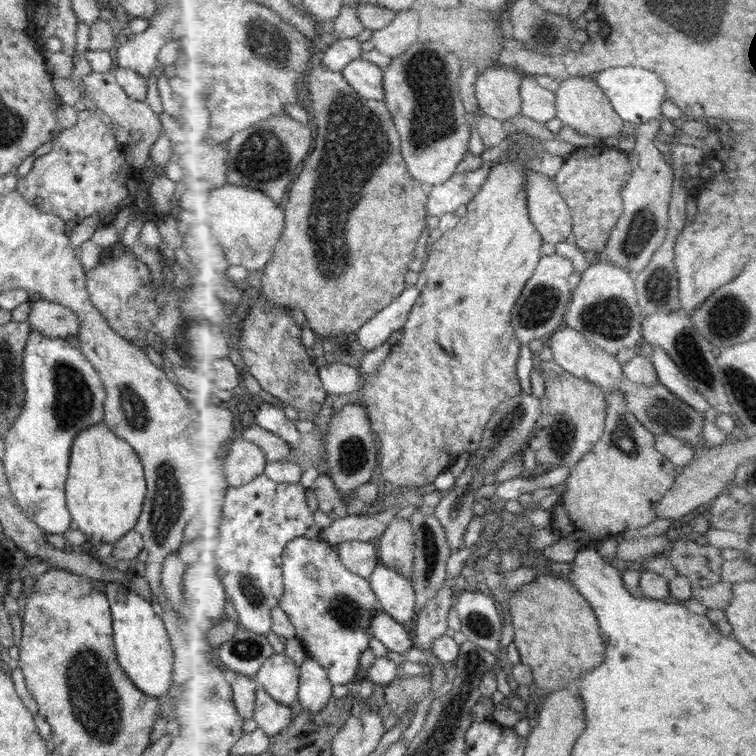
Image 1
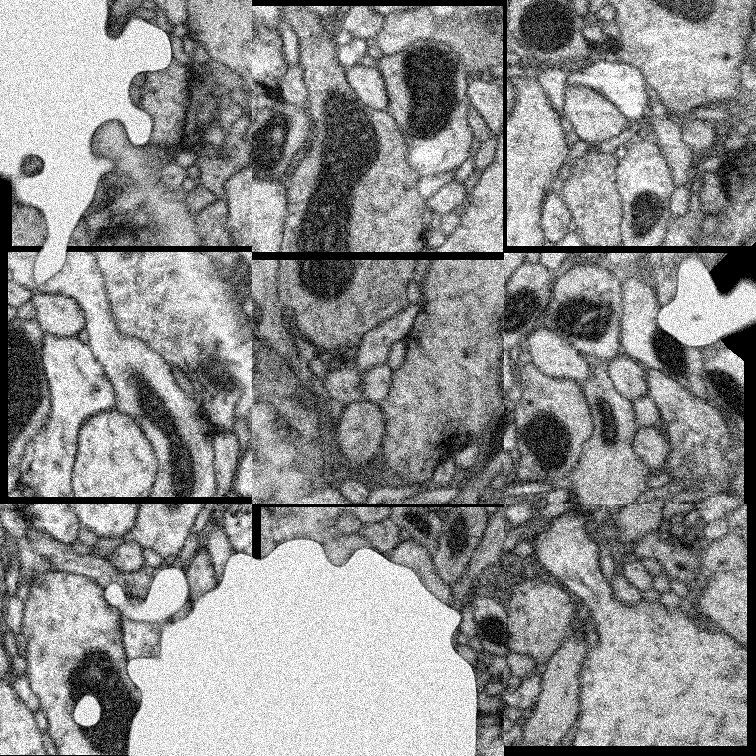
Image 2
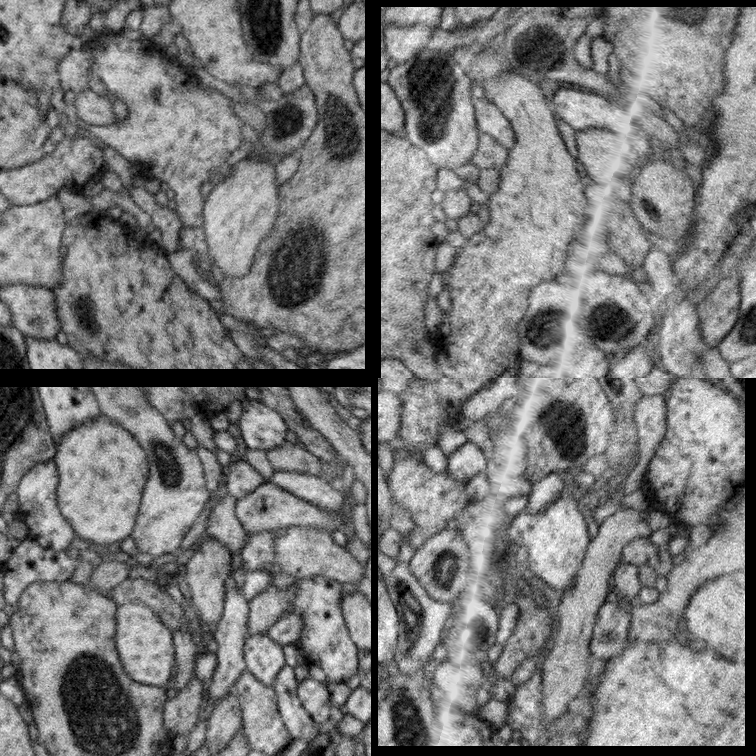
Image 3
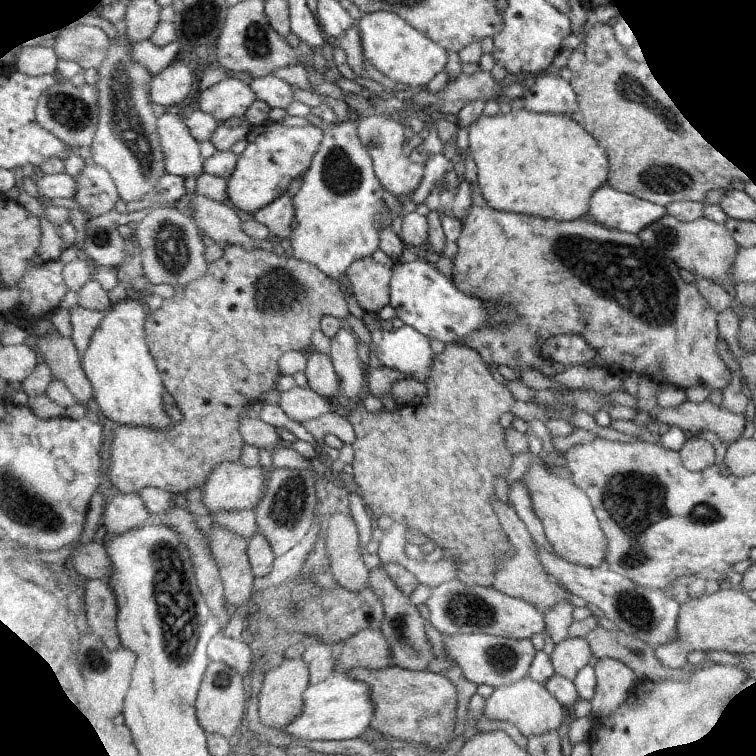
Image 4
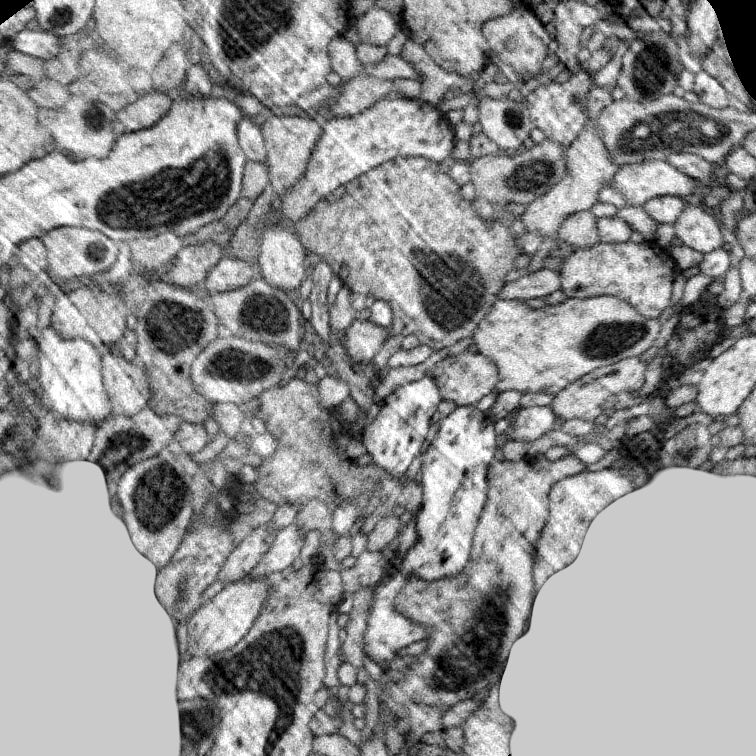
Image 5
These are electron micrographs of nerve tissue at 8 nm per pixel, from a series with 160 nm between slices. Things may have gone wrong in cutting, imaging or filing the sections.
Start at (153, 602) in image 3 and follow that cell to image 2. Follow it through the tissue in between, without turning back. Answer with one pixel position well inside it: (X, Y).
(61, 556)

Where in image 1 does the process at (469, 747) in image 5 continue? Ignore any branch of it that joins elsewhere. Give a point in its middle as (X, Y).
(48, 318)

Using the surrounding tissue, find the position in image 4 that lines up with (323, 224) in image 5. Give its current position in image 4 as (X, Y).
(211, 430)

